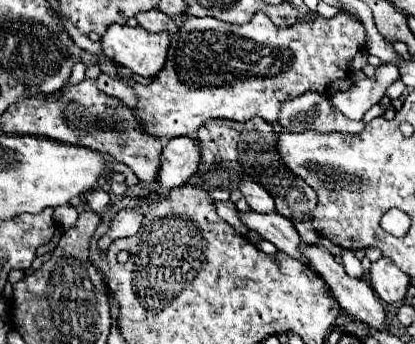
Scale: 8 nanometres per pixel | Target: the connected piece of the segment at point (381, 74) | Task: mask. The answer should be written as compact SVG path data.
M381 64L375 78L363 78L355 82L349 90L331 94L331 108L347 116L349 120L361 120L371 106L379 104L379 100L385 96L387 86L397 78L399 70L395 64Z

